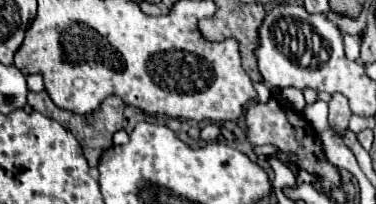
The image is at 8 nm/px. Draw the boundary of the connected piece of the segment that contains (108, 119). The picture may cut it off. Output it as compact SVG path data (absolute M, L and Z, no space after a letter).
M47 91L29 93L27 103L29 103L35 111L39 111L39 113L43 113L43 115L55 119L57 123L61 123L67 131L71 131L71 133L79 139L79 145L83 147L85 159L89 161L89 167L91 167L91 173L93 173L93 175L95 175L99 157L103 155L103 151L107 151L107 149L111 147L113 133L119 131L119 129L123 129L123 119L125 119L125 117L123 117L123 109L125 109L125 103L123 103L119 97L107 97L91 115L87 113L87 115L83 115L83 117L81 117L81 115L75 115L75 113L71 113L71 111L67 111L67 109L55 107L55 103L51 103L51 97L47 95Z

